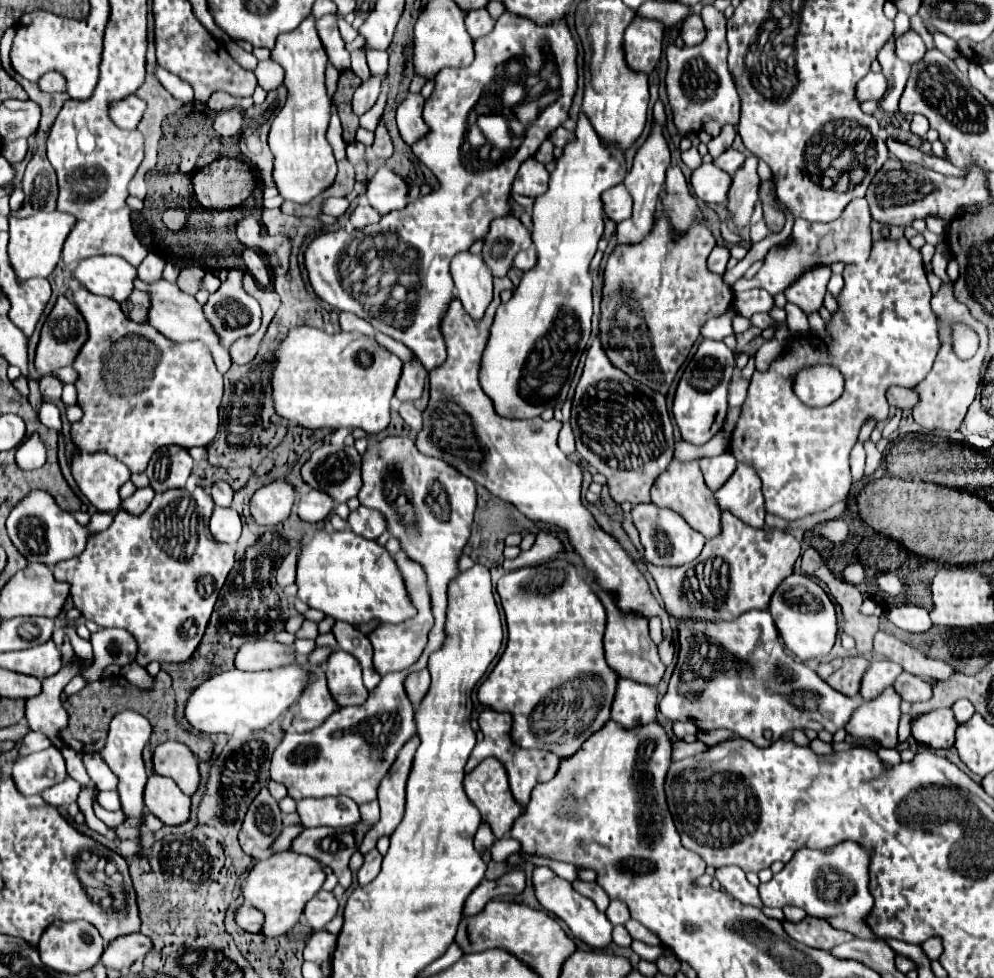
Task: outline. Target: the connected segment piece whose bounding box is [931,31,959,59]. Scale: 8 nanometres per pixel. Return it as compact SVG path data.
M933 31L931 37L933 37L935 47L937 47L941 53L945 53L949 59L957 59L957 57L959 57L959 49L957 49L957 43L955 43L953 39L949 39L947 35L943 35L943 33L939 33L939 31Z

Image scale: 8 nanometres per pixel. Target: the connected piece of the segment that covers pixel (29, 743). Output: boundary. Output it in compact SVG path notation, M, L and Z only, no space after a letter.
M31 731L31 733L23 739L23 745L21 745L19 755L29 755L29 753L33 753L33 751L41 751L41 749L51 747L51 745L53 745L53 741L51 741L47 735Z

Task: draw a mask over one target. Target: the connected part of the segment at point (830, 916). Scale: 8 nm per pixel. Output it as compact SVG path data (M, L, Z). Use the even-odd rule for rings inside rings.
M841 841L839 845L831 849L799 849L785 867L773 875L771 881L759 885L759 897L763 905L767 907L785 907L785 905L795 905L807 911L807 915L821 917L829 921L837 929L845 929L861 939L875 939L873 933L869 933L867 925L863 925L863 917L869 913L873 907L873 897L869 893L869 863L871 863L871 851L855 841Z

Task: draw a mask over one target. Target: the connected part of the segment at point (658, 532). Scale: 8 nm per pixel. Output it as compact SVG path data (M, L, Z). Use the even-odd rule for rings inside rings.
M653 501L633 505L631 517L645 547L645 559L653 565L685 565L693 561L705 545L705 537L689 527L689 523L679 513L675 513L673 509L657 507Z

